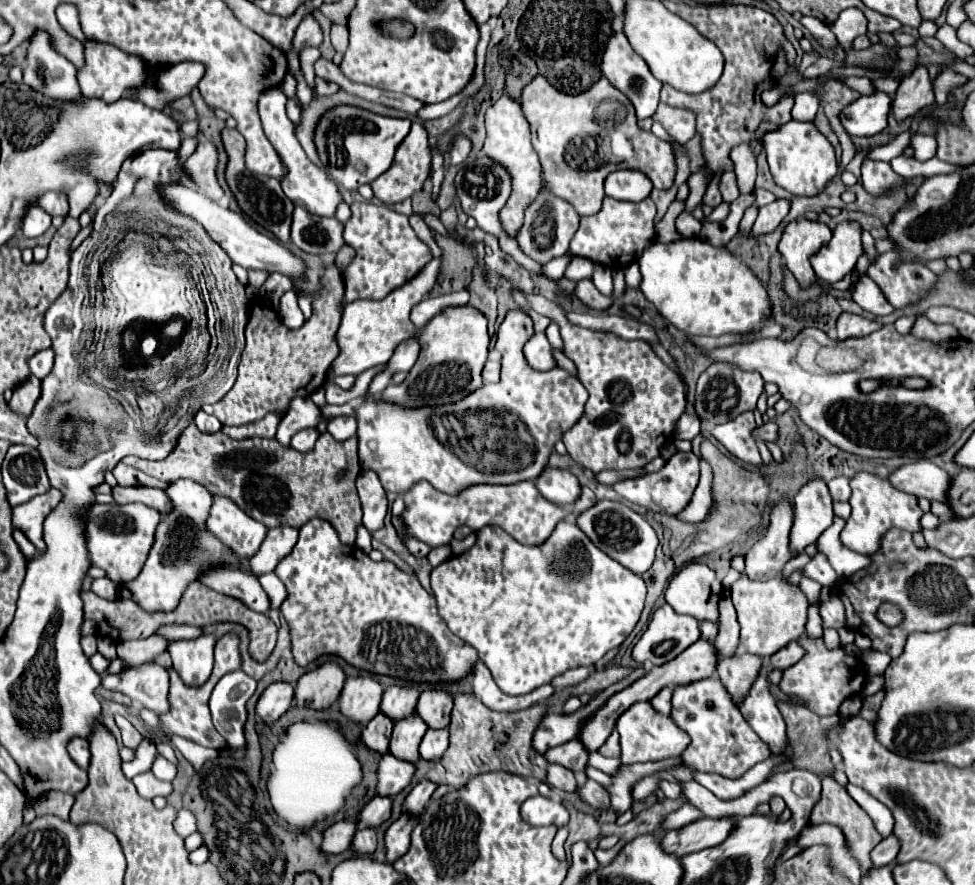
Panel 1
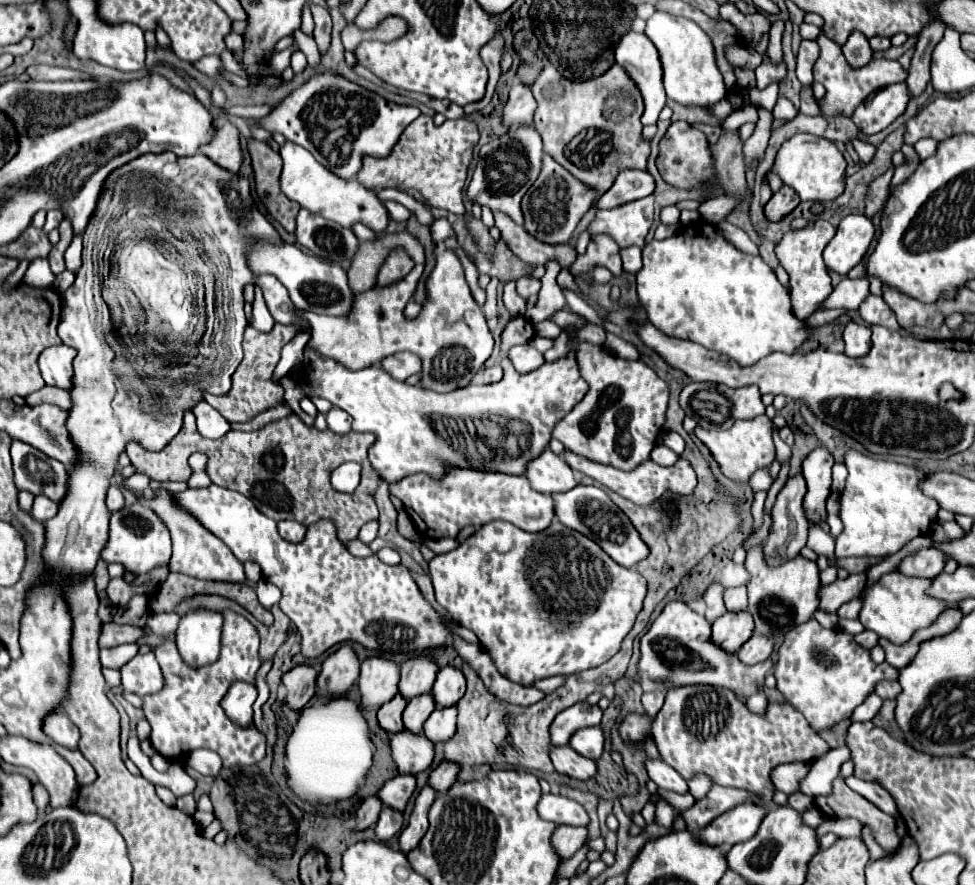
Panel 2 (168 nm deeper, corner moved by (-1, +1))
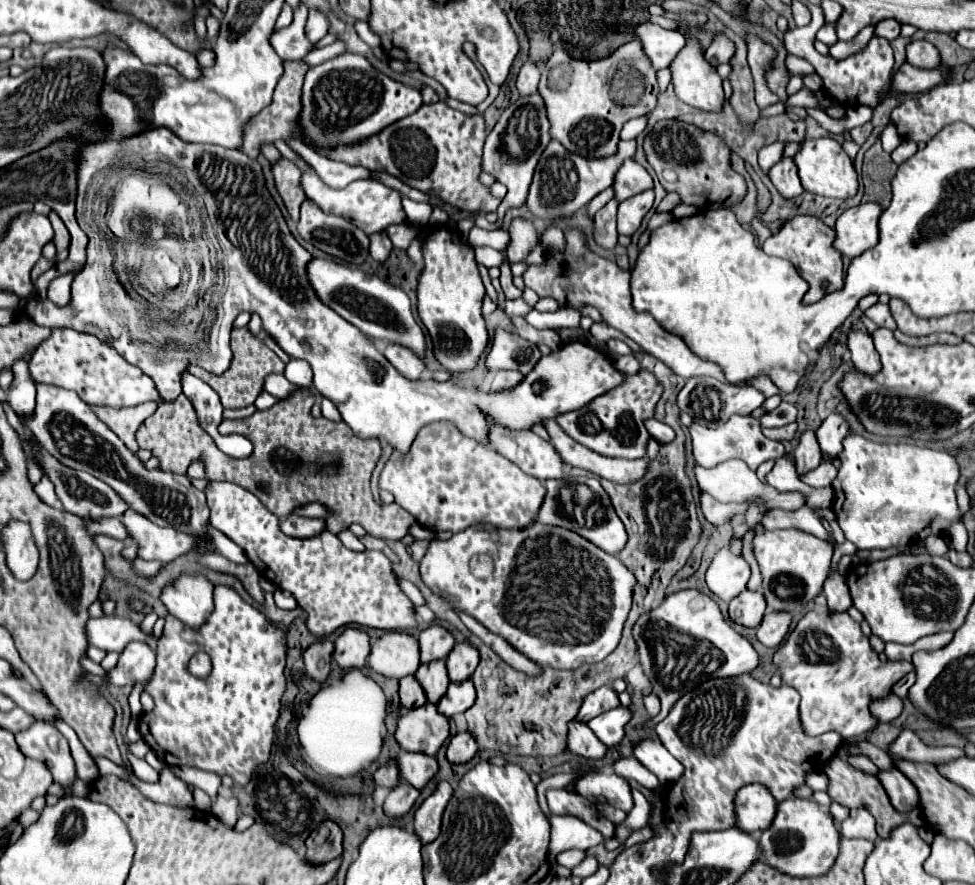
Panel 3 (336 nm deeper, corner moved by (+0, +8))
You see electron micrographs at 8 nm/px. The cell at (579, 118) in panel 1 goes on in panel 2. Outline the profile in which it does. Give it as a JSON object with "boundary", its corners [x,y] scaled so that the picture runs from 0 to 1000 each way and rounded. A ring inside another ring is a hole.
{"boundary":[[[561,72],[545,97],[545,104],[551,113],[549,147],[557,156],[557,172],[610,215],[608,233],[637,192],[664,192],[668,160],[659,158],[657,151],[659,140],[655,133],[659,129],[659,113],[635,72],[629,72],[606,93],[582,93],[569,75]]]}

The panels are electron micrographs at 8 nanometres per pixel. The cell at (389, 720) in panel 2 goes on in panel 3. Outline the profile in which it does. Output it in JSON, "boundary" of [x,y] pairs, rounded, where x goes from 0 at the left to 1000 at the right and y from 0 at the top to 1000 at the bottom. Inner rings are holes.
{"boundary":[[[425,763],[410,767],[410,797],[412,799],[431,799],[437,794],[437,783]]]}

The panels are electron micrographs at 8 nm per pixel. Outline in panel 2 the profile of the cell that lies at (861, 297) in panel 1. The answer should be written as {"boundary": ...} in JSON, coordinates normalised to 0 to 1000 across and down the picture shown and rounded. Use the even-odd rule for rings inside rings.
{"boundary":[[[891,332],[885,339],[885,344],[881,346],[881,355],[891,366],[904,366],[904,368],[910,368],[914,373],[922,373],[922,364],[920,364],[916,350],[906,341],[904,334]]]}

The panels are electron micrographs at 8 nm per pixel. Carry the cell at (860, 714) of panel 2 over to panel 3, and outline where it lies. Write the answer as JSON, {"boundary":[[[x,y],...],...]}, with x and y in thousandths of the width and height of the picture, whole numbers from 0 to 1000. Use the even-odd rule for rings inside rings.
{"boundary":[[[915,783],[915,785],[907,788],[907,790],[896,792],[896,794],[892,797],[892,801],[894,801],[894,806],[896,806],[903,815],[917,815],[917,812],[925,806],[927,792],[925,792],[921,785]]]}

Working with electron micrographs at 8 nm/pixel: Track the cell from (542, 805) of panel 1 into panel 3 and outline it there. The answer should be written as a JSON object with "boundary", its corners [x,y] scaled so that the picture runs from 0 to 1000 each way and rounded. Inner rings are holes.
{"boundary":[[[562,892],[560,903],[568,921],[589,921],[607,932],[609,937],[613,937],[619,946],[630,944],[630,932],[617,921],[613,921],[609,907],[605,907],[597,898],[587,898],[581,892]]]}

